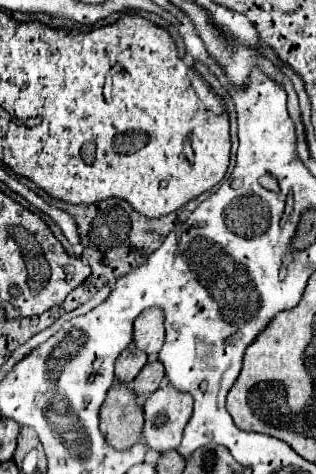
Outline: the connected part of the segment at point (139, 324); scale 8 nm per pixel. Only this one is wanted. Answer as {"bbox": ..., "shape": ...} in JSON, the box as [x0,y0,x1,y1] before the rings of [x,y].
{"bbox":[133,308,165,354],"shape":[[[147,308],[135,320],[135,334],[133,342],[147,354],[157,354],[165,340],[165,314],[161,308]]]}

